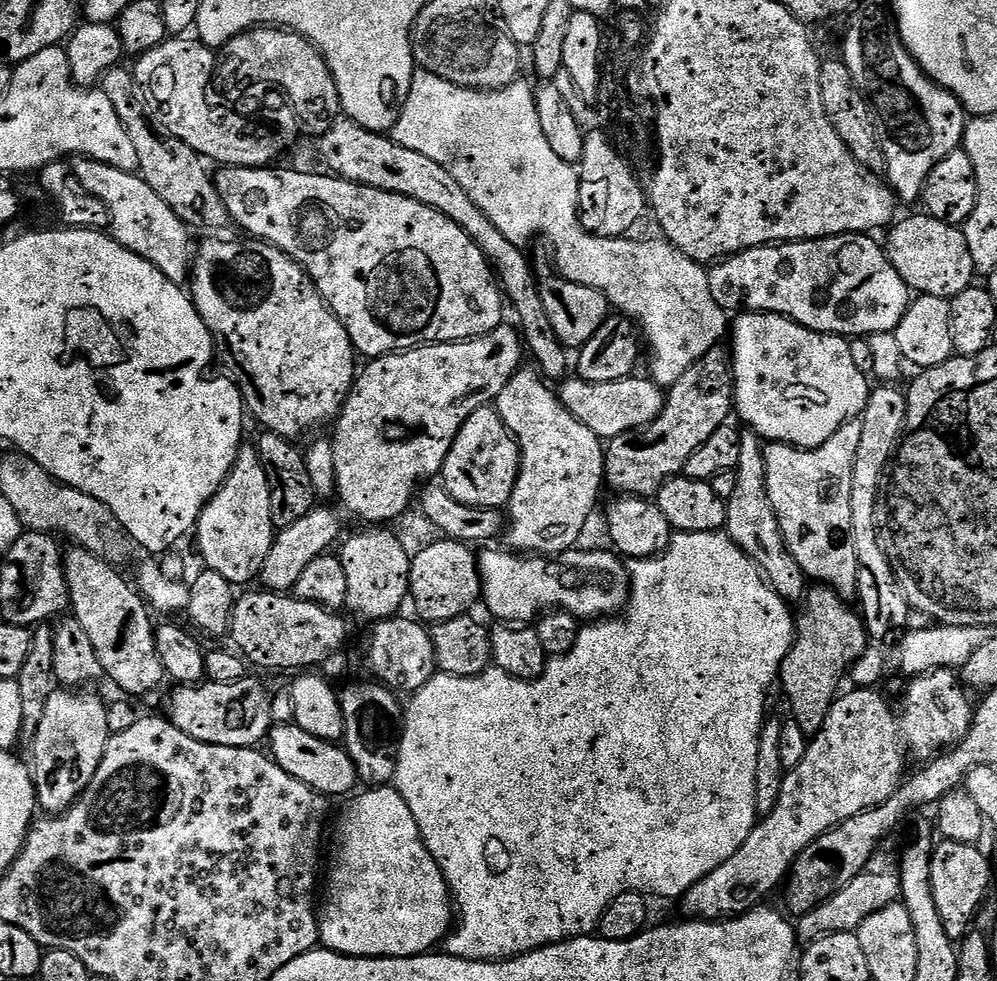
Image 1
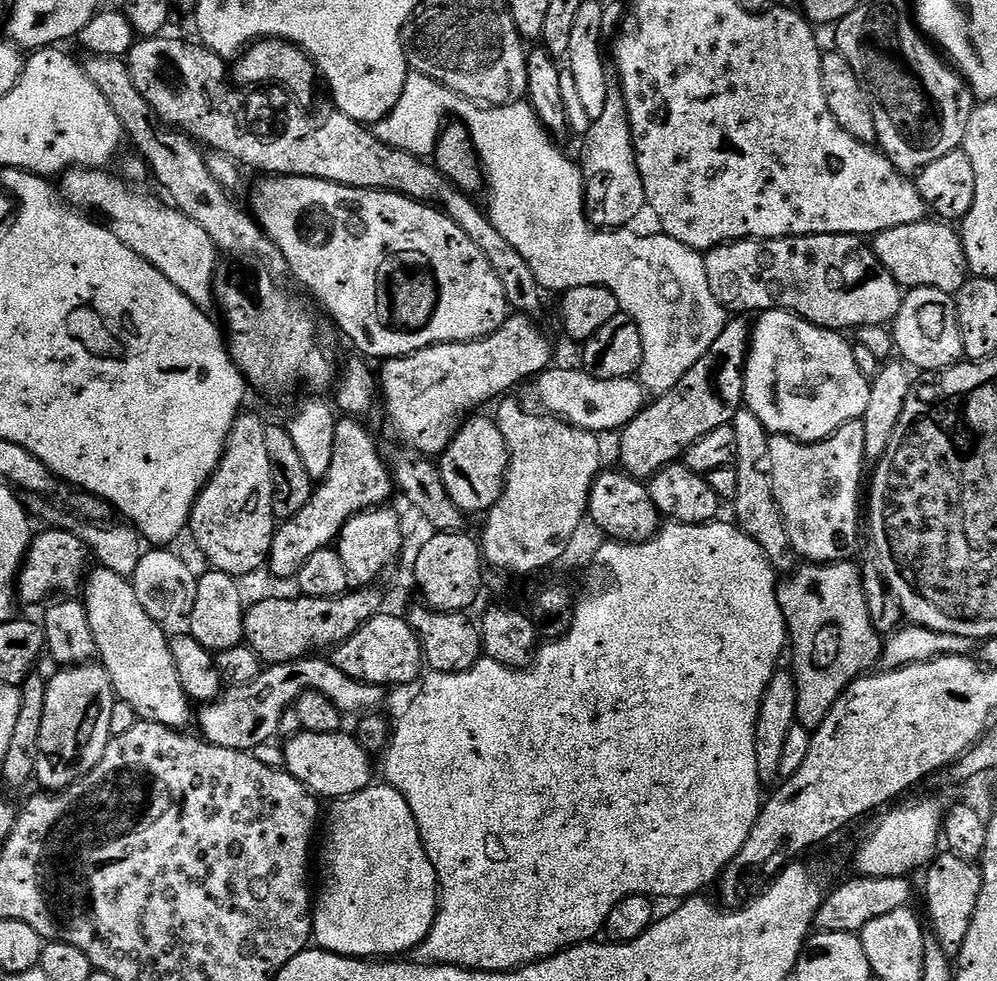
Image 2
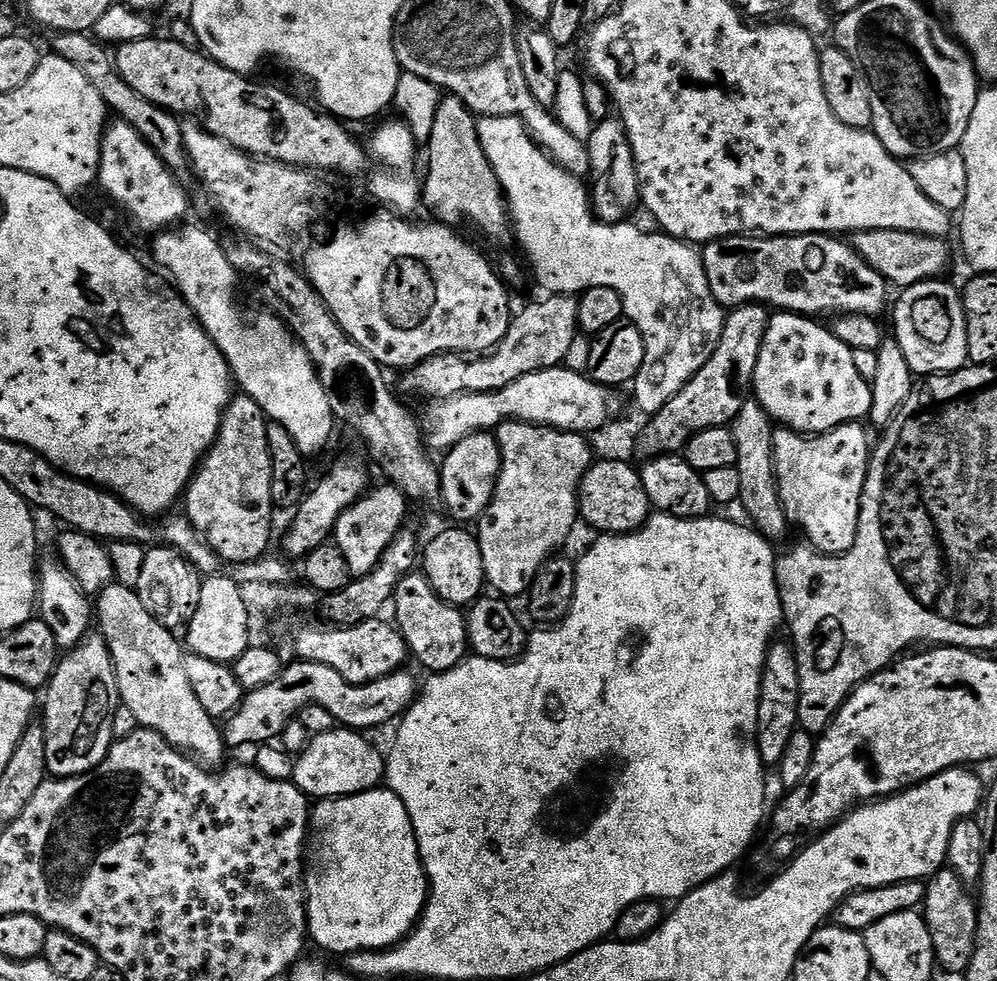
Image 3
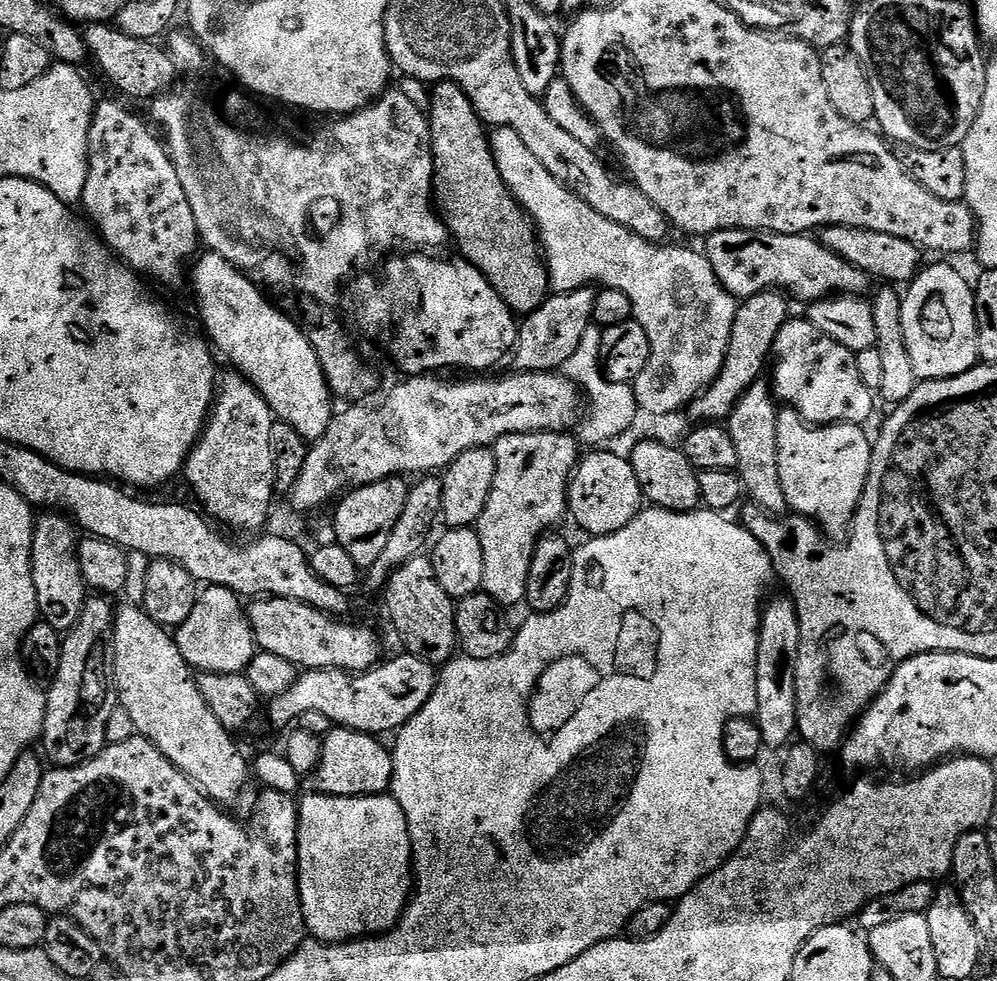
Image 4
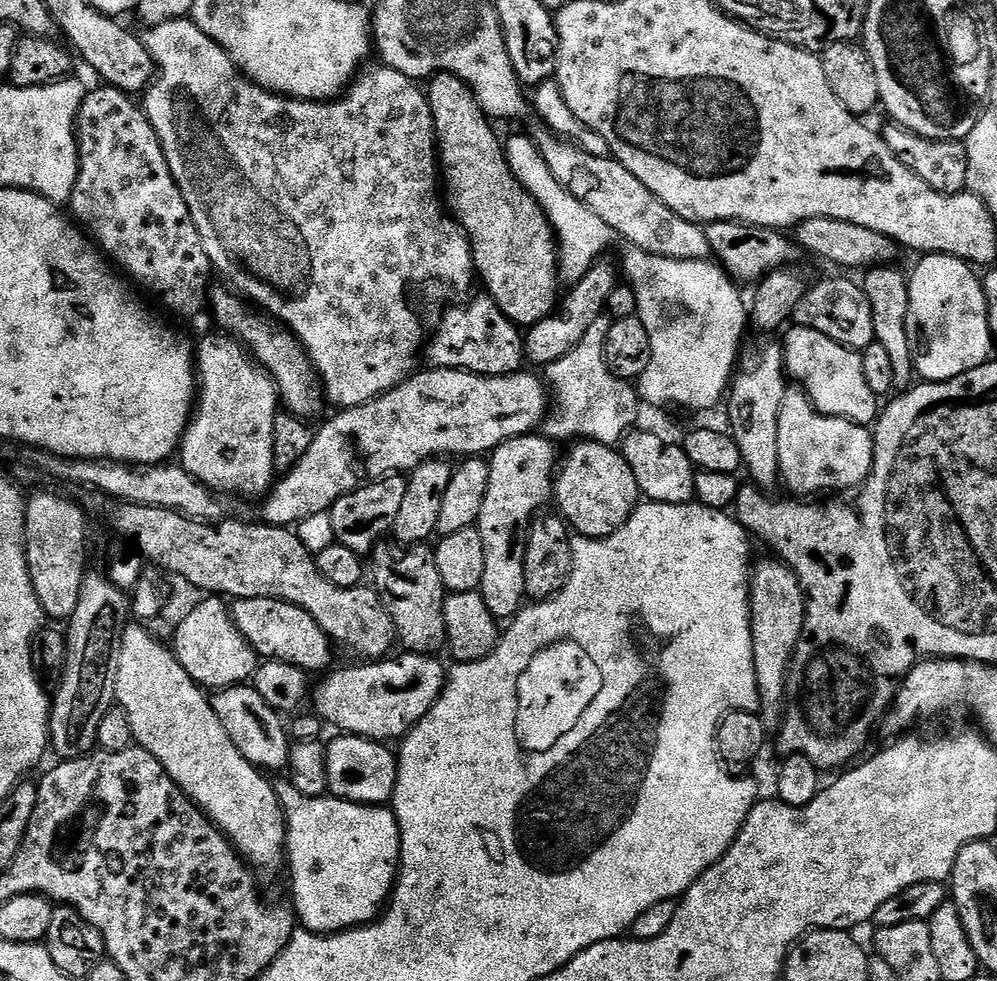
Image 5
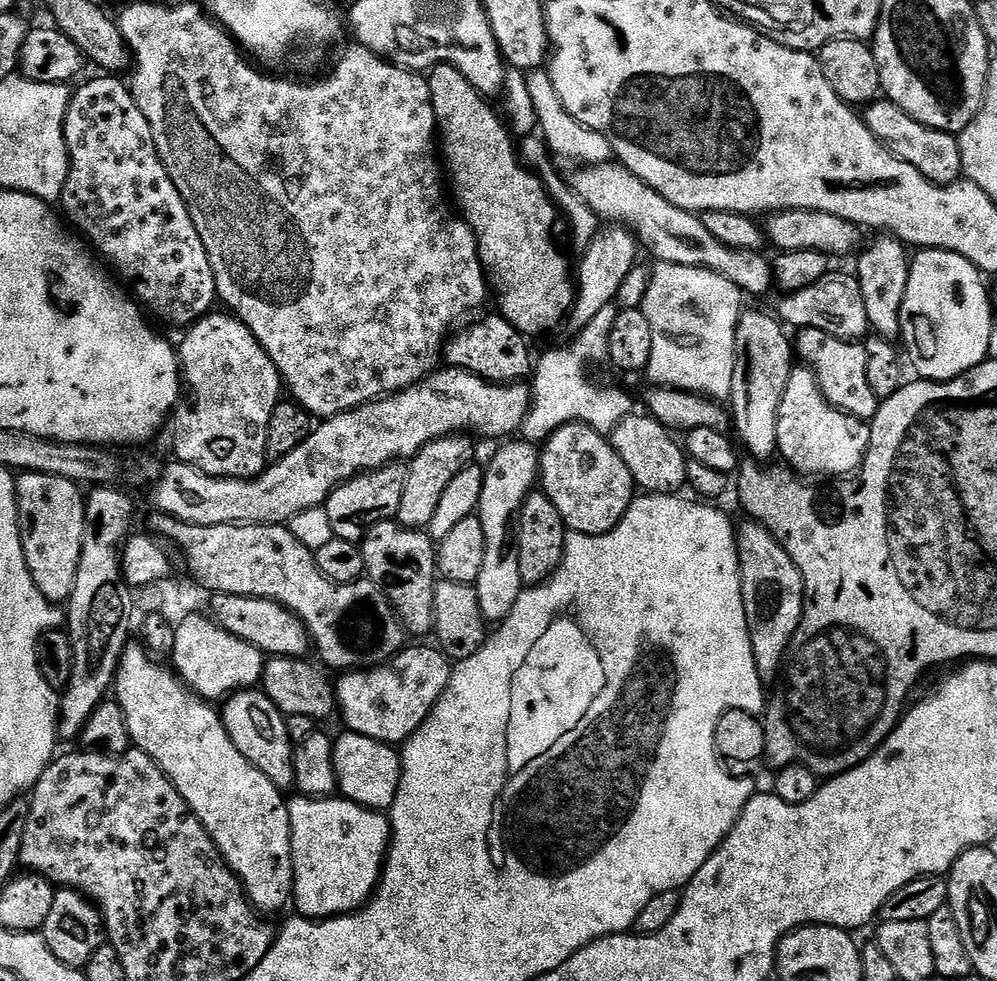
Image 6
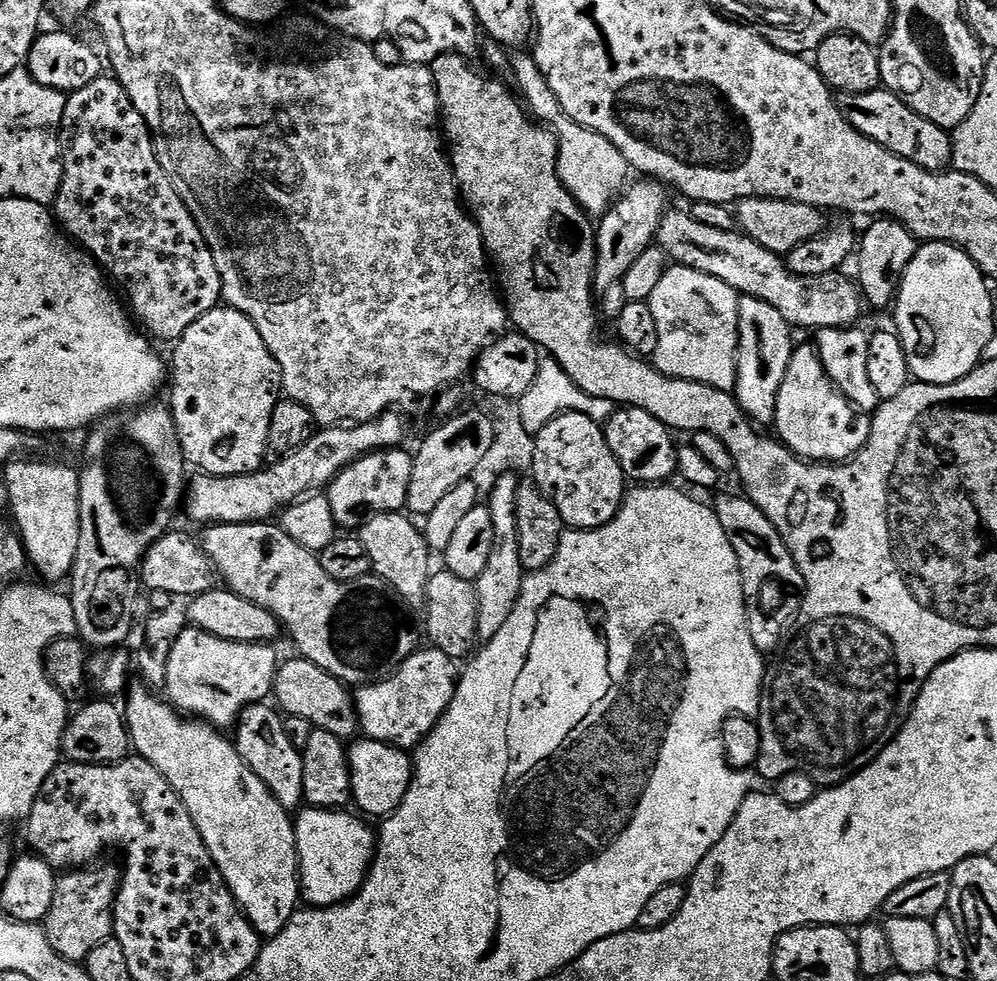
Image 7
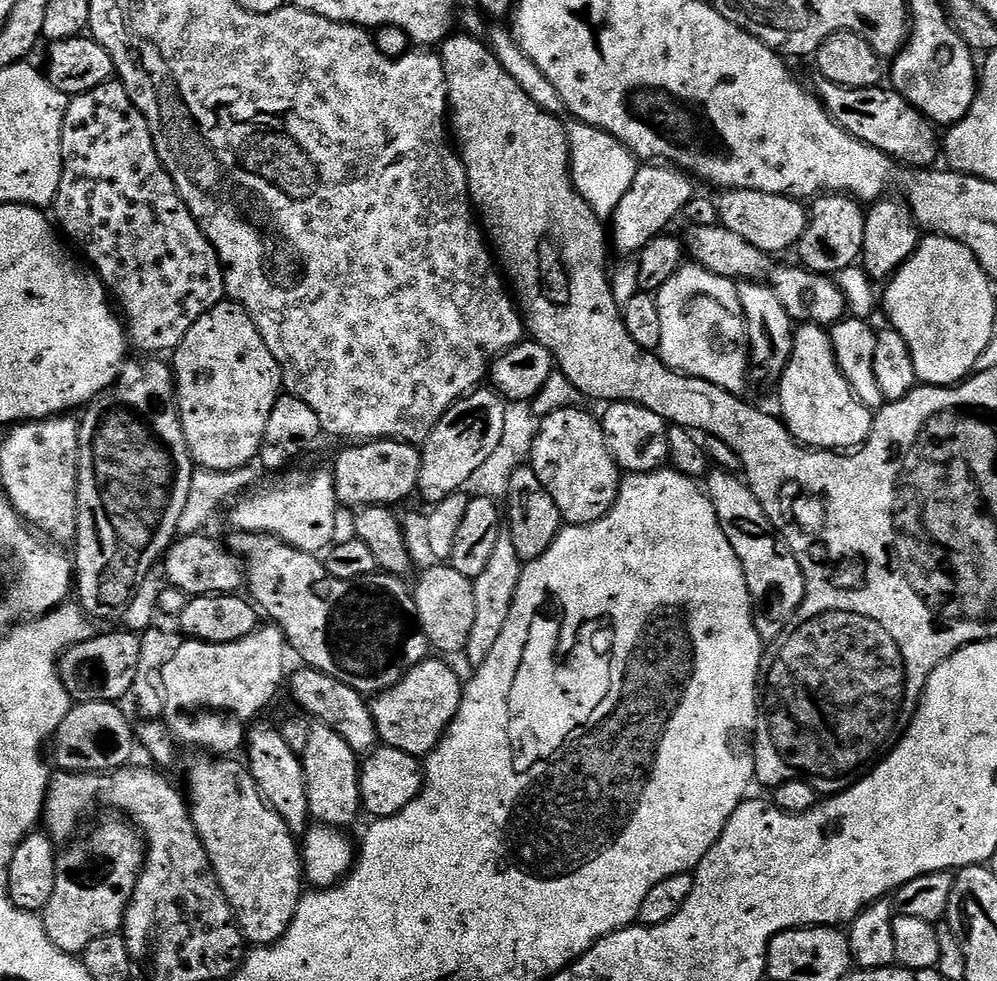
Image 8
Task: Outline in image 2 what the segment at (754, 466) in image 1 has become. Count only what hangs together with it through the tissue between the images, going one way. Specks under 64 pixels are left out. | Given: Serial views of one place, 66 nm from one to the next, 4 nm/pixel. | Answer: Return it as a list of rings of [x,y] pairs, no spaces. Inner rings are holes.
[[[741,408],[740,413],[731,422],[734,434],[738,434],[738,450],[736,451],[736,463],[734,465],[738,474],[738,490],[734,507],[736,507],[735,523],[766,554],[766,558],[772,563],[773,568],[780,574],[791,574],[798,567],[798,557],[792,551],[790,534],[786,534],[786,526],[782,514],[778,510],[778,502],[774,498],[774,478],[772,477],[772,451],[770,442],[772,436],[754,418],[754,414],[748,408]]]

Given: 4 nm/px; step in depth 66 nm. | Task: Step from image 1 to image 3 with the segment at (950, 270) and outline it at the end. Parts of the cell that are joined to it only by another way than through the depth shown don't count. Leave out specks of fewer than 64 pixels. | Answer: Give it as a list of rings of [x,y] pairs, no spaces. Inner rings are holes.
[[[862,230],[850,236],[853,250],[867,262],[871,268],[878,270],[889,285],[903,290],[920,284],[923,280],[934,280],[945,275],[948,268],[948,248],[945,241],[938,236],[923,236],[902,230]]]

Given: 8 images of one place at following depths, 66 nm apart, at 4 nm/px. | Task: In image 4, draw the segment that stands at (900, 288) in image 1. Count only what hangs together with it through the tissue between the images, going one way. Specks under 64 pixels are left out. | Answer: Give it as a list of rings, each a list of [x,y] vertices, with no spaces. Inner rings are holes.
[[[727,228],[707,237],[705,244],[708,245],[703,245],[702,251],[707,256],[718,282],[740,302],[754,294],[769,290],[783,290],[793,301],[811,302],[837,294],[864,294],[867,293],[868,283],[870,283],[868,273],[846,262],[826,245],[820,243],[819,239],[808,234],[791,236],[781,232],[762,232],[751,228]]]

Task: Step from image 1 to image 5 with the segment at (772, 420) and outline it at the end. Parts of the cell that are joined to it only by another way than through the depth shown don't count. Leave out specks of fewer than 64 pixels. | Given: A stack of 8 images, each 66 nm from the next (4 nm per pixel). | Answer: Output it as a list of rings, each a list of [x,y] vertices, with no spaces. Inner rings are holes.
[[[792,326],[782,339],[782,359],[787,375],[792,376],[797,385],[806,393],[809,402],[824,416],[837,416],[843,420],[853,420],[855,424],[871,425],[878,416],[878,397],[872,393],[862,374],[862,358],[855,348],[847,348],[826,334],[818,334],[813,328]]]

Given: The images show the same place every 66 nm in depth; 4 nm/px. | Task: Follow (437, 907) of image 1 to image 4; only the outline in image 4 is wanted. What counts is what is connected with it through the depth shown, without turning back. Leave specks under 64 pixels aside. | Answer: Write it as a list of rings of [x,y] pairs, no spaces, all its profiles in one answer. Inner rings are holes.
[[[311,794],[312,796],[299,797],[298,800],[298,886],[300,887],[300,905],[304,915],[304,927],[315,939],[325,944],[343,944],[346,940],[358,940],[365,936],[383,934],[396,925],[404,905],[408,903],[414,892],[414,873],[412,871],[412,843],[410,830],[406,822],[406,814],[402,814],[402,806],[391,794],[379,796],[326,796]]]

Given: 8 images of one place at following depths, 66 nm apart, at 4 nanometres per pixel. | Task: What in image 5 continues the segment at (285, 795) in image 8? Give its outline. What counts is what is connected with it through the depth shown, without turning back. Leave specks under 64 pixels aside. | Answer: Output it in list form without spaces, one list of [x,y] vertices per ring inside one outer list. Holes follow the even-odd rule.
[[[251,683],[229,684],[213,691],[210,696],[214,714],[218,714],[218,722],[222,722],[222,730],[230,734],[230,742],[238,746],[238,750],[251,764],[269,773],[287,769],[290,732],[282,721],[281,713],[277,712],[258,694]]]

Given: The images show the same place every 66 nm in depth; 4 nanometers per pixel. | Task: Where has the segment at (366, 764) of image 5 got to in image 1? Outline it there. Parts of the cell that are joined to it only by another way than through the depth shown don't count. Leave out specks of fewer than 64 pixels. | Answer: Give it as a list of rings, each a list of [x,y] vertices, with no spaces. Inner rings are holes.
[[[295,722],[290,724],[278,724],[268,734],[266,741],[270,749],[270,755],[286,774],[298,778],[298,782],[306,782],[315,792],[320,792],[329,798],[344,796],[352,787],[357,787],[358,777],[356,766],[348,749],[339,743],[322,738],[314,738],[314,734],[306,734]]]

